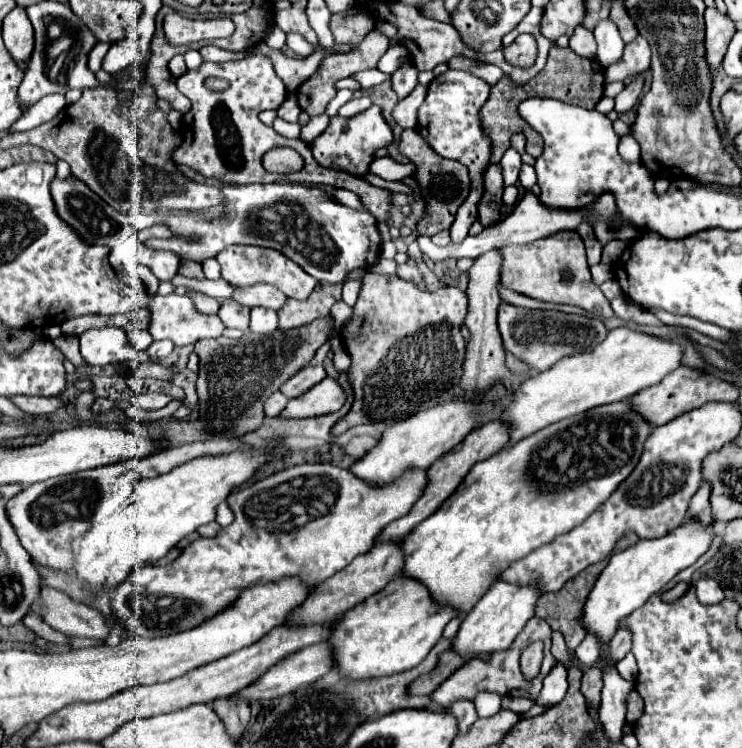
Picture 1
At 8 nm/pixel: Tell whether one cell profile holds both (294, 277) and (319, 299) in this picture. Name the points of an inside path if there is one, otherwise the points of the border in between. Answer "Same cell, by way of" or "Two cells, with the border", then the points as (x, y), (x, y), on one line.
Two cells, with the border (288, 298), (299, 301), (308, 299), (309, 295), (318, 285), (318, 282)

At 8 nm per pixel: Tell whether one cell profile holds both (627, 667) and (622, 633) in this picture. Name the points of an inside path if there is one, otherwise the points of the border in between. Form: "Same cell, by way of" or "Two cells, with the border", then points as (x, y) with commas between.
Two cells, with the border (616, 665), (621, 659), (623, 659), (623, 657), (625, 657), (625, 655), (627, 655), (627, 653), (632, 652)

